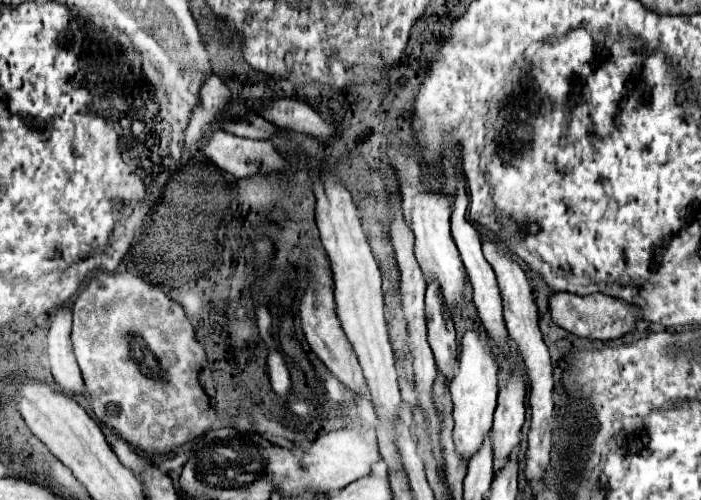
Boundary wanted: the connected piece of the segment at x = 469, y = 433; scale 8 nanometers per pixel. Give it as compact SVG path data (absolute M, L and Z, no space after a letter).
M481 326L465 332L461 340L461 358L459 358L459 370L455 378L451 380L451 398L453 398L453 442L457 452L465 456L465 462L469 462L469 456L481 448L487 432L493 424L493 412L497 406L497 356L487 340L487 334Z

